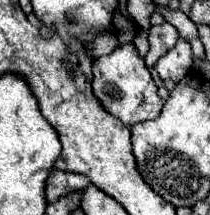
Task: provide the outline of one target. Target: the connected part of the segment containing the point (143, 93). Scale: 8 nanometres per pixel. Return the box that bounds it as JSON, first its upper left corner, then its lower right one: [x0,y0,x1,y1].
[93,44,163,128]

